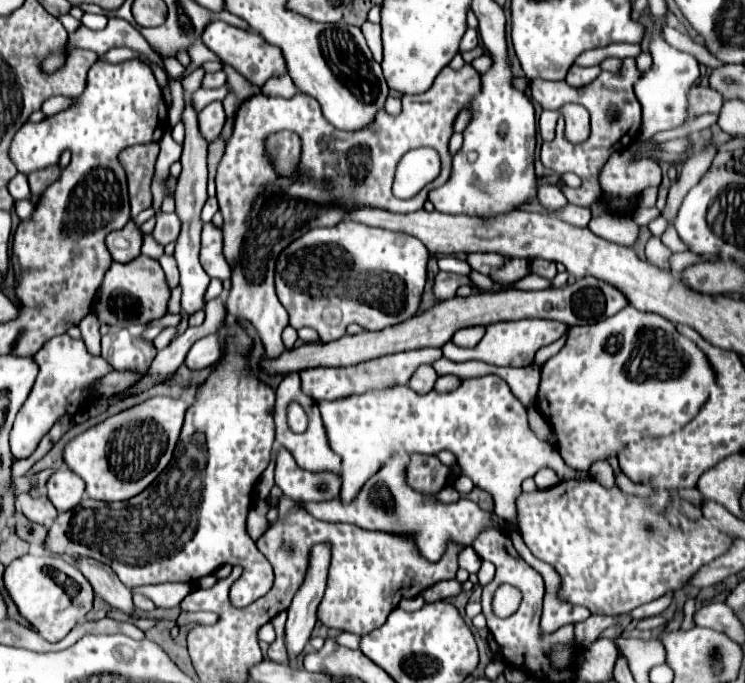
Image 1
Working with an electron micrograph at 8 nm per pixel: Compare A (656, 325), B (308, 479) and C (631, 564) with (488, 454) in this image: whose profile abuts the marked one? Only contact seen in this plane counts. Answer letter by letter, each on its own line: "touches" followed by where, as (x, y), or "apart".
A: touches (565, 462)
B: touches (340, 486)
C: touches (516, 509)

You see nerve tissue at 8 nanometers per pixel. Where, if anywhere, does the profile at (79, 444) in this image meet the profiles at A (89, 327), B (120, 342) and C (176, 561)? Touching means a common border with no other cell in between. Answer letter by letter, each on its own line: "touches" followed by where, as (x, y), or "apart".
A: apart
B: apart
C: touches (155, 478)

